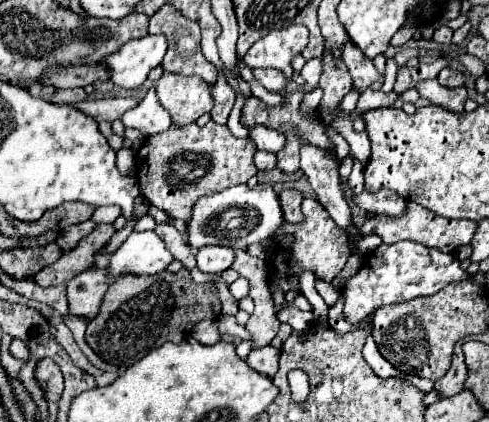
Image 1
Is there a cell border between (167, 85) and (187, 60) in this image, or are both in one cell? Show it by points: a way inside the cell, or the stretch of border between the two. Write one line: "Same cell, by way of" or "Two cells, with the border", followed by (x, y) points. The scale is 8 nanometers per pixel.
Two cells, with the border (165, 72), (167, 72), (168, 74), (179, 74), (185, 77), (196, 76), (196, 78), (201, 78), (205, 83), (208, 83), (211, 86)

